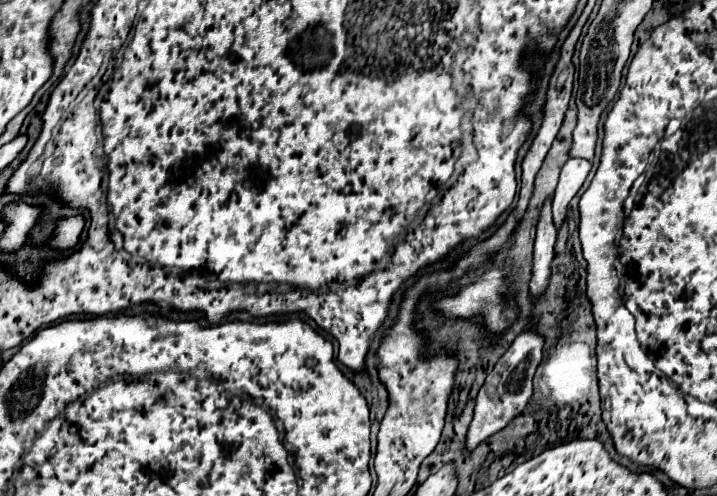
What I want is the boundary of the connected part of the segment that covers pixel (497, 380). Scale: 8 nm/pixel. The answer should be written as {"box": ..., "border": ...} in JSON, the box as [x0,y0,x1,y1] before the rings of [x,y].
{"box":[466,332,544,452],"border":[[[534,332],[520,334],[514,344],[508,348],[508,352],[496,362],[494,370],[486,376],[486,382],[476,398],[474,408],[474,420],[470,424],[468,436],[466,436],[466,450],[472,452],[476,446],[480,446],[484,440],[488,440],[492,434],[500,432],[514,416],[518,416],[528,398],[532,396],[532,376],[536,372],[536,366],[542,360],[542,344],[544,340]]]}

